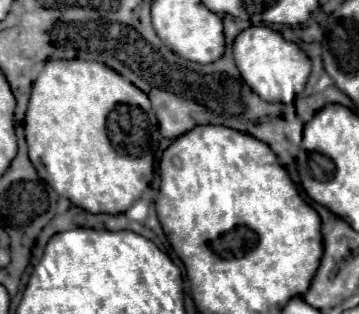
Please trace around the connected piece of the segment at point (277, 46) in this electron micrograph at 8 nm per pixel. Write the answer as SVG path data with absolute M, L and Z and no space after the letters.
M250 26L236 36L234 60L244 82L266 102L294 102L294 98L304 90L310 74L310 58L294 42L284 40L278 32L266 26Z

